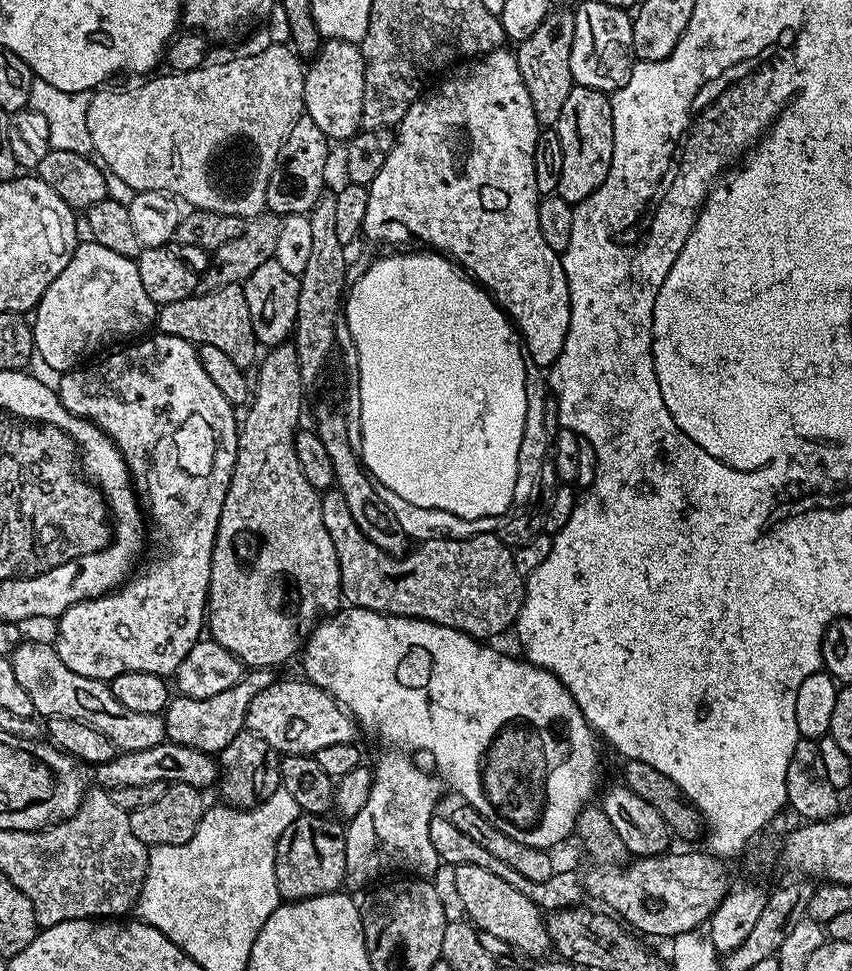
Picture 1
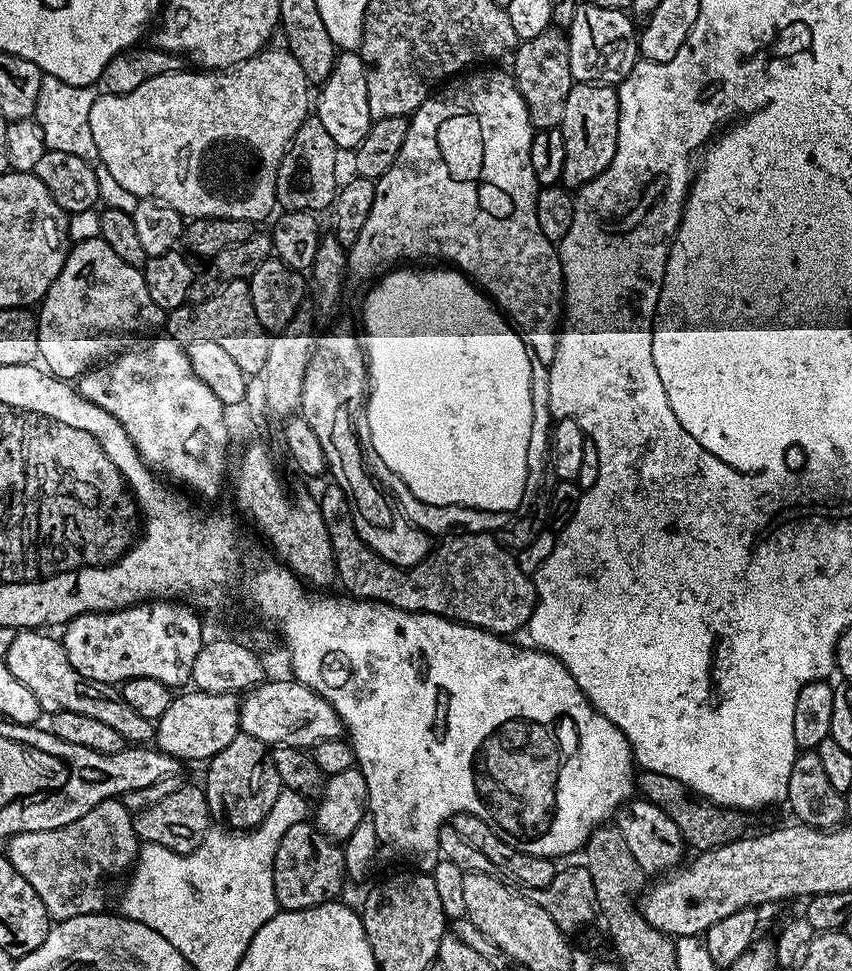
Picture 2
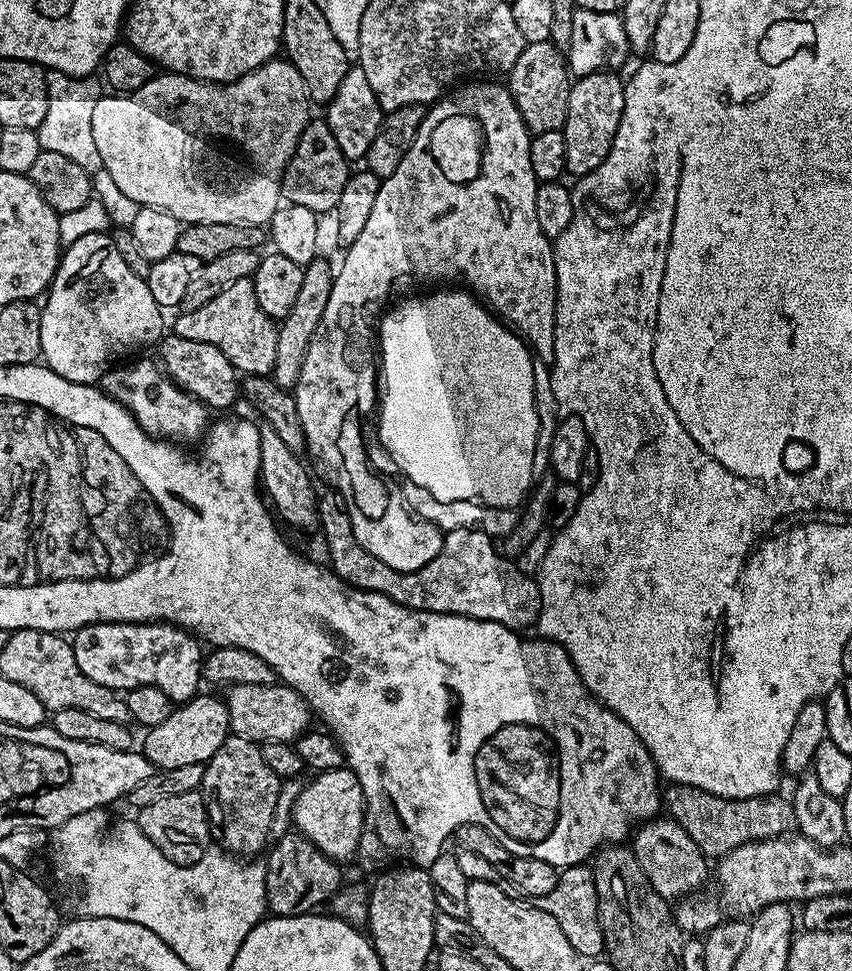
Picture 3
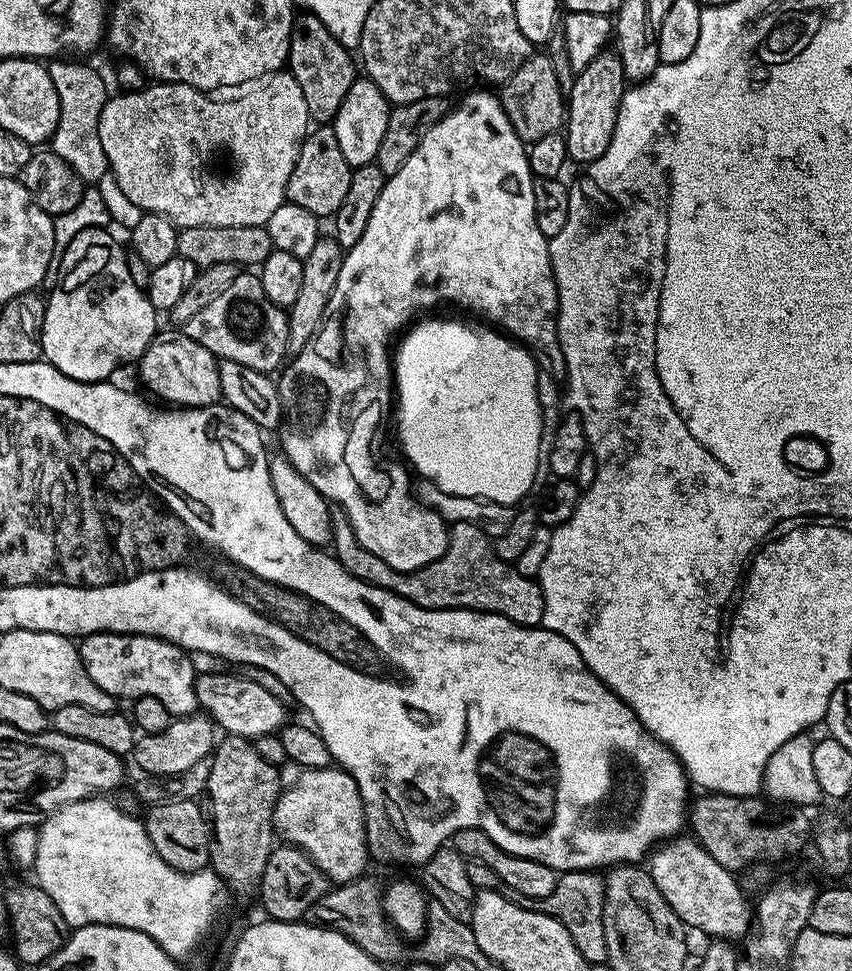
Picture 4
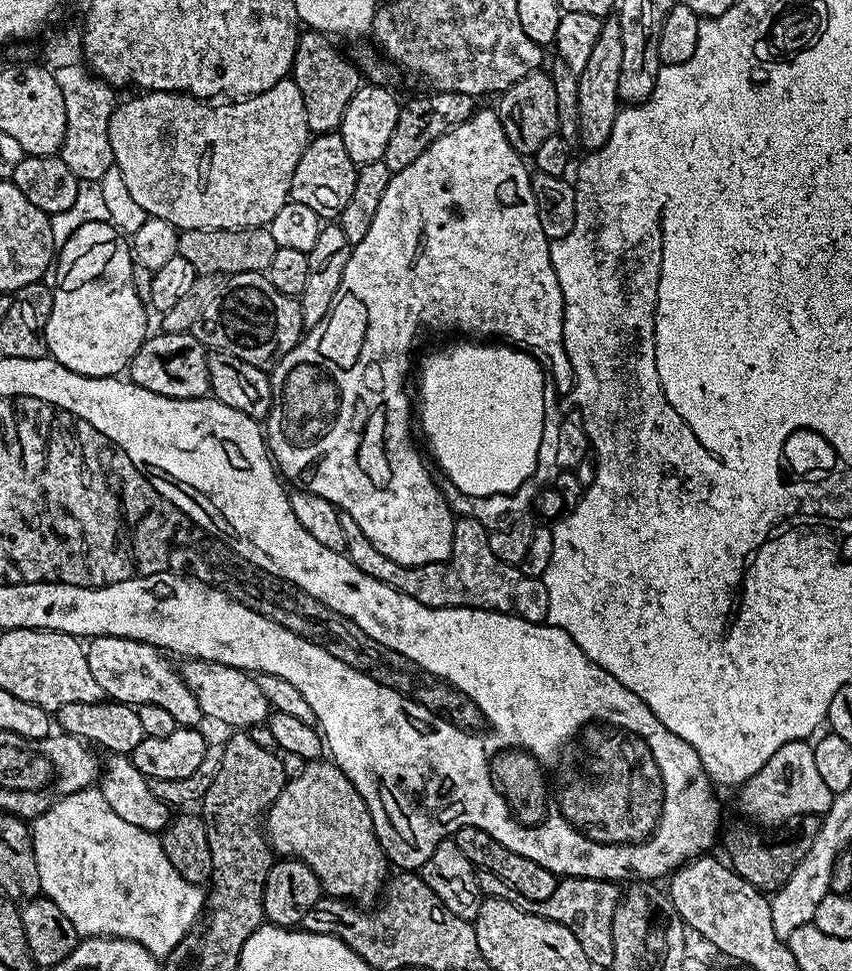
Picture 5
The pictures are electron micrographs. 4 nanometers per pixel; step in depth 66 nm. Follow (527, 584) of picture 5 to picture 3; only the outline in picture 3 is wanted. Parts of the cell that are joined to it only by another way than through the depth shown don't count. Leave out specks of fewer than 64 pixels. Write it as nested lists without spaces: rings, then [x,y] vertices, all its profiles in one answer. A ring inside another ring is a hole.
[[[335,490],[320,492],[316,502],[316,518],[318,531],[324,535],[324,544],[328,547],[328,560],[336,577],[345,580],[352,588],[361,588],[367,592],[377,592],[402,606],[426,612],[441,612],[447,616],[469,616],[475,620],[498,622],[513,630],[525,630],[540,619],[540,586],[532,576],[522,574],[518,570],[515,559],[503,556],[496,548],[493,537],[479,532],[477,528],[459,528],[453,532],[444,532],[442,550],[438,550],[438,558],[426,562],[417,572],[399,572],[379,558],[374,558],[370,550],[366,550],[354,538],[354,526],[348,517],[348,507],[344,504],[342,494]]]

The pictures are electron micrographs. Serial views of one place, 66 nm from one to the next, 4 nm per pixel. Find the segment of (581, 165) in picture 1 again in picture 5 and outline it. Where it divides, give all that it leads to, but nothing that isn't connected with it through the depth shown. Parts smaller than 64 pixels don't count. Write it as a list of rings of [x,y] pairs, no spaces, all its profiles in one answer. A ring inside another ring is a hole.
[[[608,18],[601,23],[598,42],[590,59],[581,70],[578,80],[578,126],[580,127],[578,144],[584,150],[601,148],[614,130],[618,105],[621,103],[618,94],[618,73],[622,71],[622,26],[619,19]]]

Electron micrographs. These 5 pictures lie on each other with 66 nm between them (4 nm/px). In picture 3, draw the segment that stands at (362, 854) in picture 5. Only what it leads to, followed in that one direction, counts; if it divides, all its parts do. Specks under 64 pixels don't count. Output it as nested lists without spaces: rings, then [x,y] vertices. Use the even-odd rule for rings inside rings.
[[[345,766],[329,772],[318,772],[309,784],[300,789],[292,807],[291,823],[301,836],[310,838],[322,854],[337,862],[355,857],[360,850],[360,839],[364,833],[364,795],[358,778],[352,769]]]

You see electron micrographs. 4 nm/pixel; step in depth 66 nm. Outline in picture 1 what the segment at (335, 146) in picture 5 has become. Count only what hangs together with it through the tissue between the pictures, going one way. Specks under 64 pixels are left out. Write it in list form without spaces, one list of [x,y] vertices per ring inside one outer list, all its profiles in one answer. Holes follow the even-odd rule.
[[[306,114],[300,115],[294,126],[290,126],[290,134],[286,134],[278,150],[276,165],[266,186],[266,208],[269,213],[283,218],[303,216],[311,212],[318,198],[326,192],[324,171],[328,168],[328,147],[328,136],[322,134],[322,130],[318,130],[314,118]]]

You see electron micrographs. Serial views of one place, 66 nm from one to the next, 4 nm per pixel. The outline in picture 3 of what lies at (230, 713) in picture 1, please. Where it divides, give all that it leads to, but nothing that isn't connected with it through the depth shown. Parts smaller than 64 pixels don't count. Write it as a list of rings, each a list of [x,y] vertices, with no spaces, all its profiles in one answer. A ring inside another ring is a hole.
[[[198,694],[193,700],[187,700],[184,704],[176,704],[170,718],[166,718],[166,722],[147,729],[143,733],[142,751],[144,757],[151,762],[153,769],[174,770],[178,766],[205,765],[216,753],[218,746],[226,742],[230,734],[227,703],[221,697],[219,700],[216,696],[204,695]]]

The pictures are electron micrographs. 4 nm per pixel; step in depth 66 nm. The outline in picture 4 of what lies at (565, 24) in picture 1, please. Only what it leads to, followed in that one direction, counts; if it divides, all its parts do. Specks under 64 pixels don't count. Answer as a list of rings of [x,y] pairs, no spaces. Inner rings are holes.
[[[533,54],[526,62],[522,62],[522,66],[514,70],[512,77],[504,81],[498,95],[506,110],[506,118],[510,118],[510,126],[514,126],[514,134],[518,134],[518,138],[525,146],[538,142],[538,138],[546,138],[546,134],[554,134],[565,127],[566,93],[559,88],[557,75],[554,74],[554,69],[544,54]]]

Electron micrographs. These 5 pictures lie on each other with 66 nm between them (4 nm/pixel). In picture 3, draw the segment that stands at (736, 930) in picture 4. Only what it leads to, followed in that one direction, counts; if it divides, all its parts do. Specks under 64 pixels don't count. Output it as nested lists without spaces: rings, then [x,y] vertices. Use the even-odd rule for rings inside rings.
[[[671,818],[660,819],[646,820],[639,825],[631,837],[630,847],[638,858],[638,866],[642,866],[646,878],[650,878],[650,886],[658,890],[663,900],[676,902],[685,896],[699,893],[707,880],[709,883],[710,860],[702,854],[702,850],[698,850],[694,838],[690,838],[690,834],[686,834],[686,830],[678,826],[678,822],[674,822]]]

